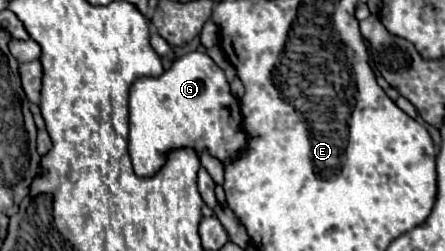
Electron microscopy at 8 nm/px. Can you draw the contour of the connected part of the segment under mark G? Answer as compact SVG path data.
M192 51L184 57L178 57L168 71L160 77L142 77L130 89L130 139L128 151L132 159L134 173L138 177L150 177L164 165L164 155L174 147L192 147L198 153L208 149L222 163L232 161L246 147L246 133L242 131L240 103L230 93L230 85L224 77L224 71L200 51Z

